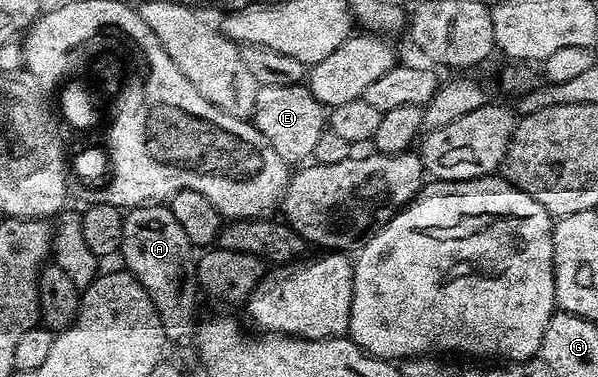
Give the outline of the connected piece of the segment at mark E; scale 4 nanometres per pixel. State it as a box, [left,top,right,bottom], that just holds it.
[252,83,328,162]

